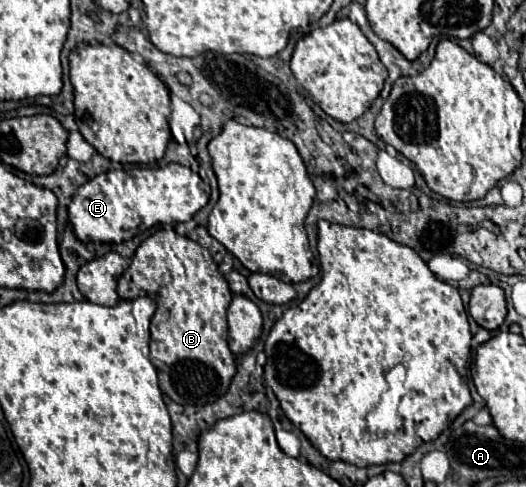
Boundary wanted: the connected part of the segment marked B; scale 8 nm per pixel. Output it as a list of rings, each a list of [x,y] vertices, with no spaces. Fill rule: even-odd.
[[[159,229],[137,247],[129,269],[119,277],[117,293],[121,299],[147,295],[157,303],[151,319],[151,363],[159,375],[159,389],[167,397],[181,405],[207,405],[225,395],[237,371],[235,357],[227,345],[227,307],[233,295],[207,249],[189,237],[177,235],[173,229]]]

